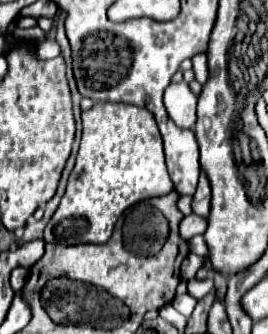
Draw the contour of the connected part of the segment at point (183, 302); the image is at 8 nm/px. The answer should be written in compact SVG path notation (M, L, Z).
M184 294L184 296L176 296L176 298L174 298L174 302L172 302L172 306L174 306L180 314L184 314L184 316L188 318L188 316L192 314L194 306L196 306L196 300L194 300L192 296Z

